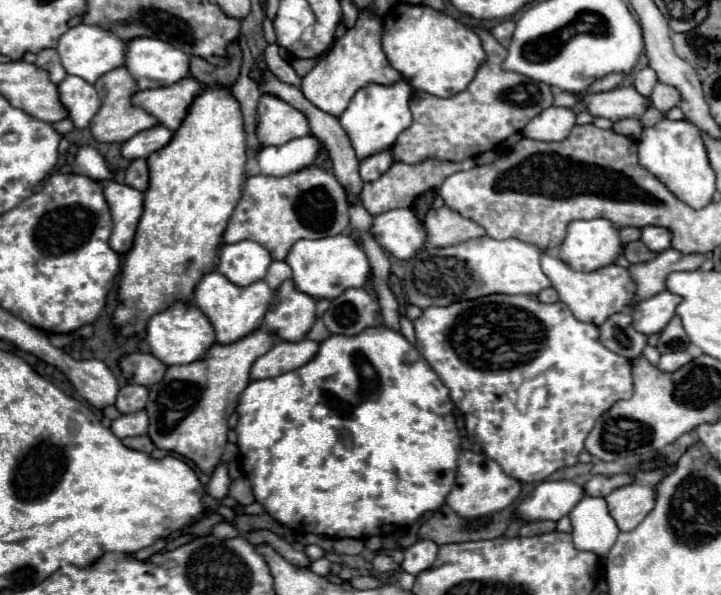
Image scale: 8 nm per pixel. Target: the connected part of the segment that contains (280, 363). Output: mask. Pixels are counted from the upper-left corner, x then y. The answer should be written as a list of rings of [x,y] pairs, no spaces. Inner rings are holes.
[[[312,340],[302,342],[274,342],[272,348],[260,356],[250,370],[250,380],[260,378],[272,378],[290,370],[296,370],[298,366],[304,366],[318,350],[318,344]]]

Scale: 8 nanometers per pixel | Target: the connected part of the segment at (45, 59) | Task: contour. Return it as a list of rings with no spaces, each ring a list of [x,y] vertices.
[[[50,48],[50,50],[40,50],[40,52],[36,54],[36,62],[34,62],[34,64],[36,64],[38,68],[46,70],[48,76],[50,76],[50,80],[52,80],[54,84],[60,84],[60,82],[66,78],[66,70],[62,68],[60,58],[58,58],[58,52],[56,52],[54,48]]]

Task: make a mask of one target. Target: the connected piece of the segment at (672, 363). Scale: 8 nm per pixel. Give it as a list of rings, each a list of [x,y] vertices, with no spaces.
[[[684,350],[682,354],[664,354],[662,358],[660,358],[660,362],[658,362],[658,368],[662,370],[662,372],[674,372],[674,370],[678,370],[678,368],[682,368],[686,362],[690,362],[692,360],[692,354],[688,352],[688,350]]]

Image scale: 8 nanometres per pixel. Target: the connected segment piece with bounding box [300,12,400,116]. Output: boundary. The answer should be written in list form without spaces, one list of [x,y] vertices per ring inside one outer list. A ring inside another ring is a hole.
[[[360,12],[356,26],[346,30],[346,34],[332,48],[332,52],[302,78],[300,88],[302,94],[322,112],[340,116],[360,88],[368,84],[392,86],[394,82],[398,82],[400,74],[388,64],[380,40],[382,40],[382,18],[374,16],[372,12]]]

